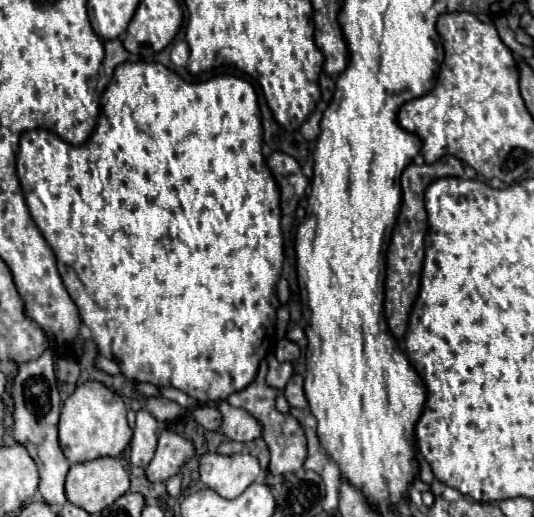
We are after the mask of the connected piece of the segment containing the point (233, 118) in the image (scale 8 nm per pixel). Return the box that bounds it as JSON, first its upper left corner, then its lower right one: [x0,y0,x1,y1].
[19,63,283,403]

